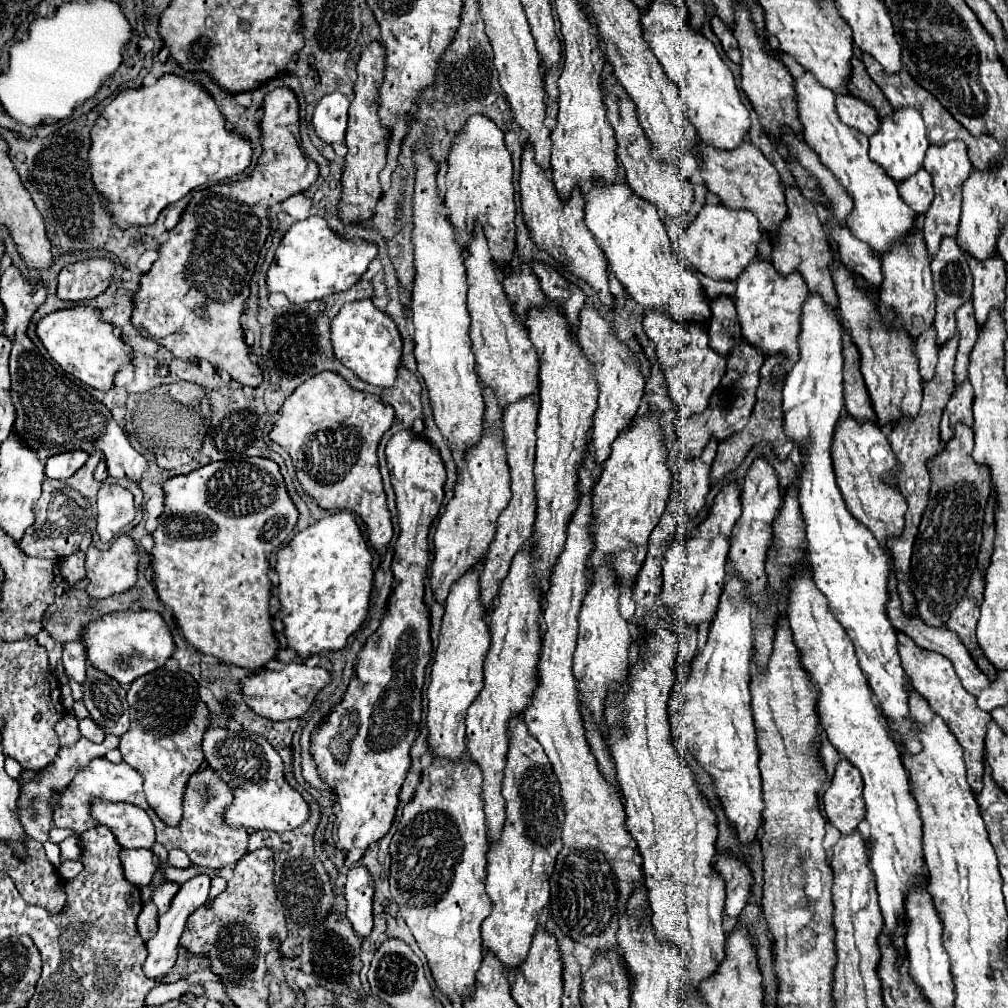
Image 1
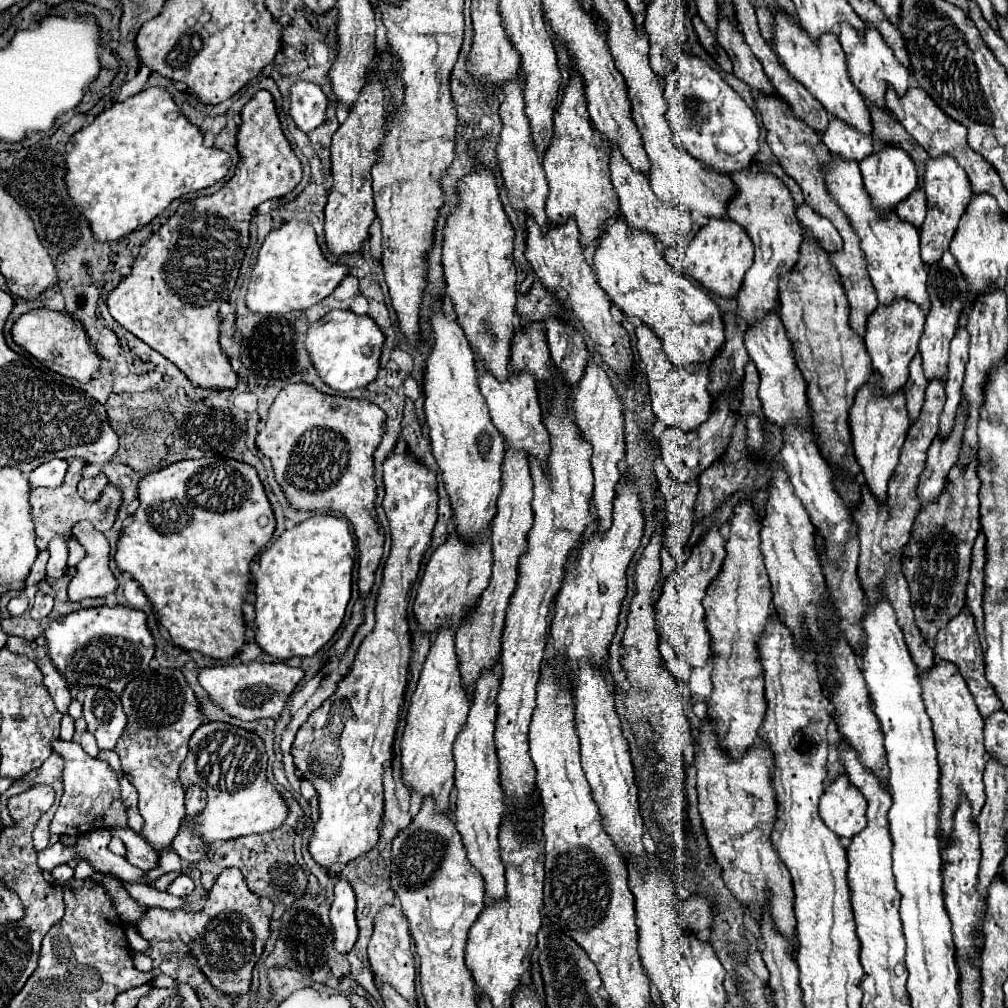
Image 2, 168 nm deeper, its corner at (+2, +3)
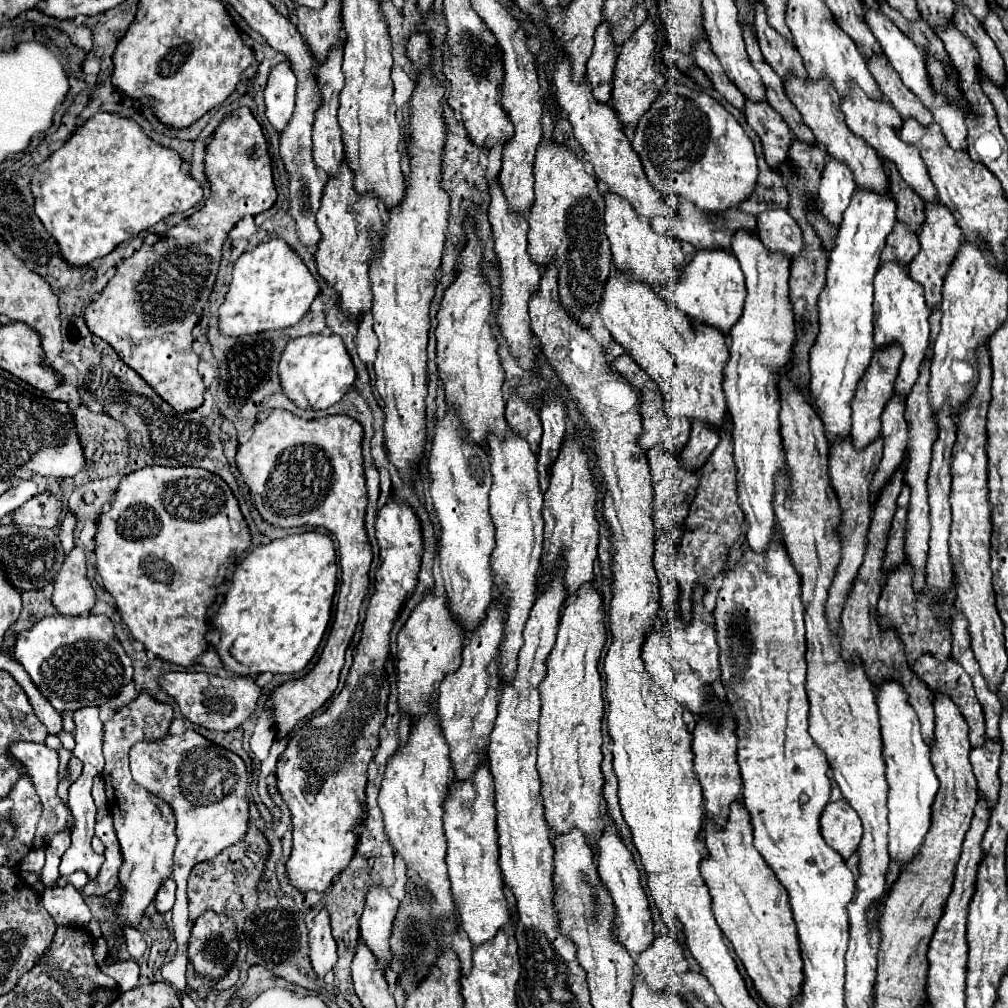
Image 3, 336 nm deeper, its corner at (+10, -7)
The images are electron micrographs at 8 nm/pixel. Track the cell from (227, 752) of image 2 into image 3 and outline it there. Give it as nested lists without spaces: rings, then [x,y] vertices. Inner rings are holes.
[[[186,731],[176,737],[162,737],[158,741],[142,741],[130,749],[130,771],[132,779],[140,783],[152,795],[164,799],[176,817],[176,837],[178,845],[174,851],[172,879],[178,885],[176,903],[172,907],[172,927],[176,939],[176,955],[172,963],[164,965],[160,975],[166,983],[176,987],[176,991],[186,993],[184,971],[188,965],[188,939],[190,939],[190,919],[188,919],[188,899],[186,899],[186,879],[196,863],[216,857],[222,849],[244,839],[248,823],[248,771],[244,761],[204,739],[196,731]]]

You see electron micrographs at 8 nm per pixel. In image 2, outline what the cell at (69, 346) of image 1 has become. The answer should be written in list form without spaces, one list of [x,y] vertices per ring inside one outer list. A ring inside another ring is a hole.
[[[50,309],[28,311],[14,323],[12,337],[18,345],[22,345],[28,353],[32,353],[38,361],[42,361],[48,369],[64,377],[78,379],[82,383],[92,381],[102,361],[102,357],[90,345],[90,337],[84,331],[84,327],[80,327],[80,323],[76,323],[70,315],[60,313],[60,311],[50,311]]]

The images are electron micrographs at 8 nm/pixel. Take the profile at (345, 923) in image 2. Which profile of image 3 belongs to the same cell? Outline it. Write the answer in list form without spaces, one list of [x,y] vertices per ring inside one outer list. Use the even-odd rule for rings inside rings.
[[[322,909],[314,917],[314,927],[308,933],[308,943],[310,943],[310,951],[308,951],[310,965],[312,965],[314,973],[318,975],[318,979],[322,979],[338,961],[336,941],[332,937],[332,929],[330,929],[326,909]]]

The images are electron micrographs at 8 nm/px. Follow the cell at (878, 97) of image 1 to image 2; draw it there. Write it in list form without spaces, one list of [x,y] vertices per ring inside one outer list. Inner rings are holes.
[[[868,105],[870,119],[872,119],[872,137],[876,139],[876,151],[882,147],[882,143],[900,143],[912,159],[916,159],[916,167],[920,167],[920,175],[924,175],[924,165],[928,161],[928,153],[916,139],[902,127],[902,123],[882,107]]]

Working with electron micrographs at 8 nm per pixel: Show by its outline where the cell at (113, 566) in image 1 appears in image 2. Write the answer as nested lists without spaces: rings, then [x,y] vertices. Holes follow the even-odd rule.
[[[90,521],[76,523],[72,533],[84,547],[86,557],[76,565],[76,575],[68,585],[70,601],[114,593],[118,589],[118,581],[110,571],[110,543],[104,533],[96,531]]]

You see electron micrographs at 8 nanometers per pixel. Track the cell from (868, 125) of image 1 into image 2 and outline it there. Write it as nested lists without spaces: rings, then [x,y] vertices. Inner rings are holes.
[[[836,115],[830,117],[828,129],[824,131],[822,141],[832,153],[844,155],[846,159],[864,159],[864,155],[870,155],[874,151],[874,139],[872,135],[866,135],[858,131],[856,127],[848,125],[846,121],[838,119]]]

